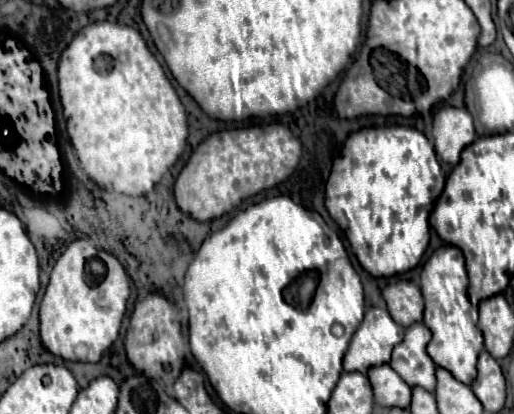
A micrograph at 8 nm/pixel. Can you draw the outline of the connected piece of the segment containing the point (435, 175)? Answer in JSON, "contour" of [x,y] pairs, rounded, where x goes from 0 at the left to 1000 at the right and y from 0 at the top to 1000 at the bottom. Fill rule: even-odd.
{"contour":[[[784,302],[714,307],[671,336],[663,379],[648,394],[636,437],[632,495],[660,543],[675,543],[671,572],[679,577],[687,611],[698,616],[702,645],[726,669],[765,669],[815,640],[835,592],[835,514],[862,452],[866,423],[854,403],[846,360],[819,316]]]}

